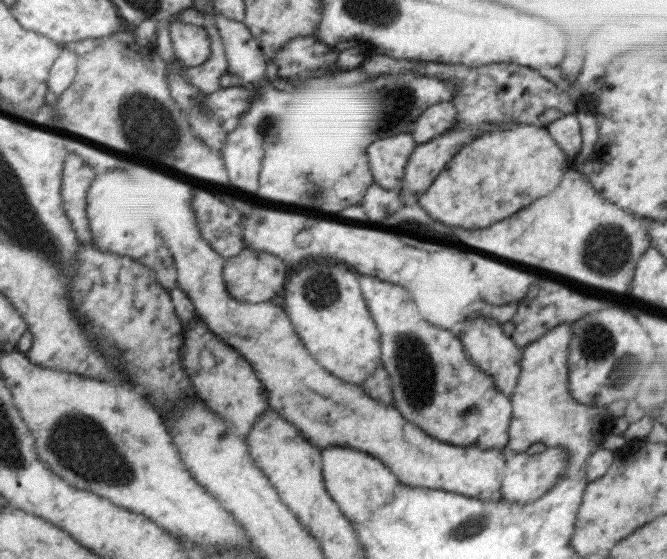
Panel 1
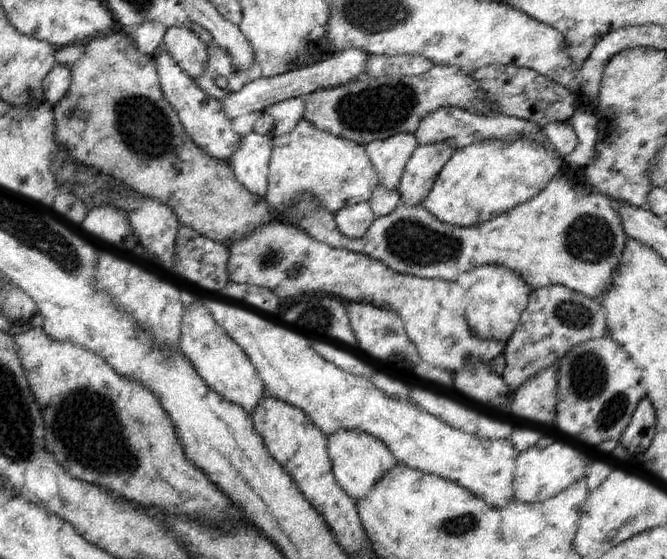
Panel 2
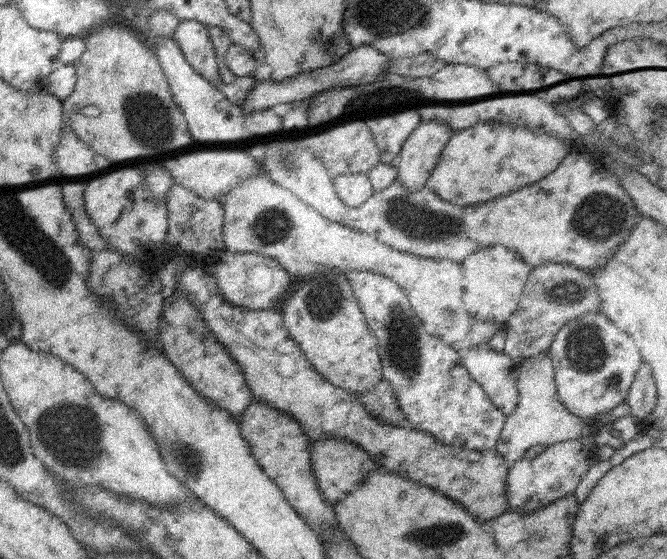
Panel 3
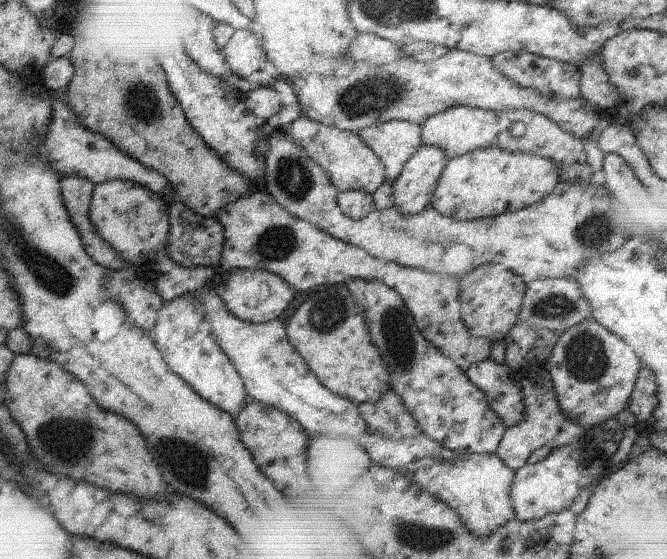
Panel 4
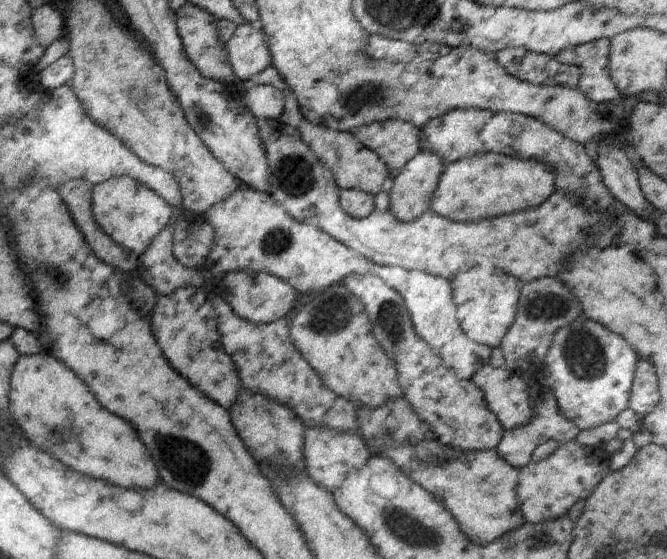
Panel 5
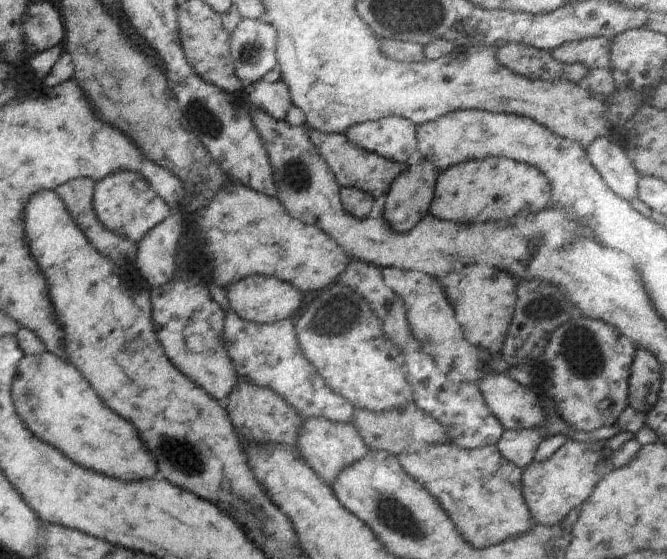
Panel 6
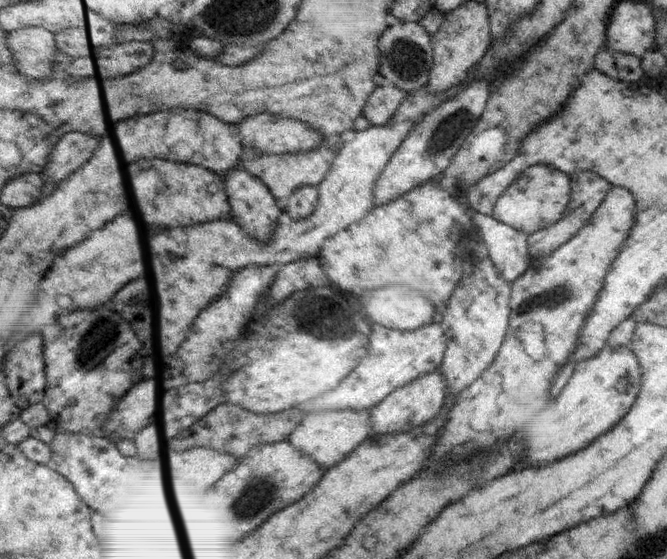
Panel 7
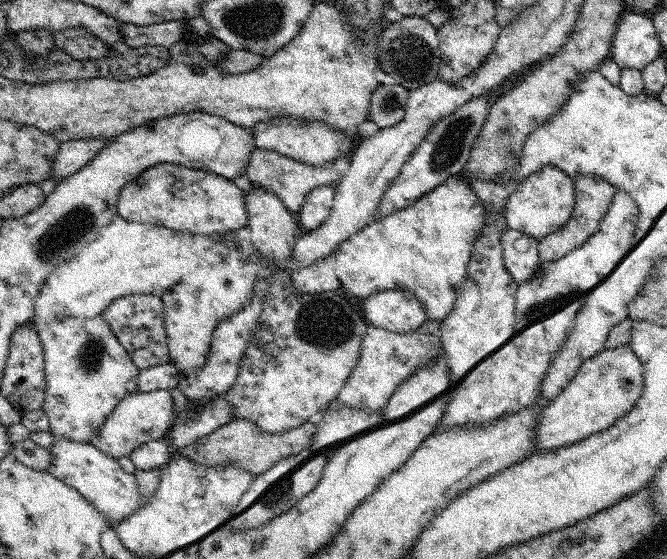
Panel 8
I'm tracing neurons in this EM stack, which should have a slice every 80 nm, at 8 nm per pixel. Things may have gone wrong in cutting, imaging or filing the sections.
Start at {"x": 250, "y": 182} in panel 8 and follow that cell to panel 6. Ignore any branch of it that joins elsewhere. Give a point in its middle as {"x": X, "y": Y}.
{"x": 352, "y": 167}

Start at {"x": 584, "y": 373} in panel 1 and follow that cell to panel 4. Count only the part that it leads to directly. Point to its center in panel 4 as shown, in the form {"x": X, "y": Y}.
{"x": 592, "y": 372}

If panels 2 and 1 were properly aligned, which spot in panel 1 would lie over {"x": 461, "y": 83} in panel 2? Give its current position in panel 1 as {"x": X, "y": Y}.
{"x": 462, "y": 83}

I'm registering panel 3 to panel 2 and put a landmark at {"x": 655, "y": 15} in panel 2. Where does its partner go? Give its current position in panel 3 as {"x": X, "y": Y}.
{"x": 653, "y": 10}

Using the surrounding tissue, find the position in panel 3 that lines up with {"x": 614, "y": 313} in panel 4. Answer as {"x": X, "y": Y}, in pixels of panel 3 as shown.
{"x": 612, "y": 301}

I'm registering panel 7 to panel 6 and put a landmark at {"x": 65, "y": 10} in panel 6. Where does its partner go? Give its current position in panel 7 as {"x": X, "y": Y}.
{"x": 603, "y": 8}

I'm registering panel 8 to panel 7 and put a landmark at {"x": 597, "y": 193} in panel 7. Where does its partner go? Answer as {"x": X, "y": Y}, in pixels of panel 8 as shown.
{"x": 602, "y": 203}

